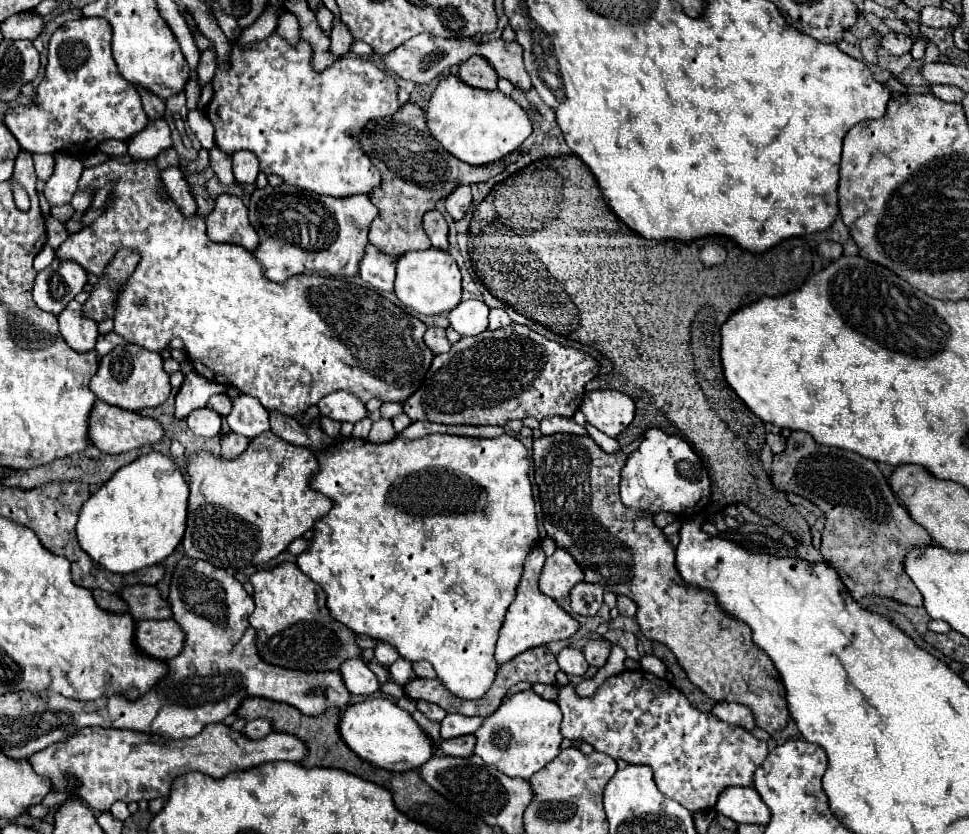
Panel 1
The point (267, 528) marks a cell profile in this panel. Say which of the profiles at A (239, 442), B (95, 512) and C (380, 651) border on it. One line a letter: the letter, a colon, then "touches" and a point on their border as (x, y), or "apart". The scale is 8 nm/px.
A: touches (237, 455)
B: touches (186, 509)
C: apart

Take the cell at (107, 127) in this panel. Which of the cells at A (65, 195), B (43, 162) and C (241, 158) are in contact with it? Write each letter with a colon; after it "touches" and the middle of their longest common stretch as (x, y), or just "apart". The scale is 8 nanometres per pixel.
A: touches (67, 153)
B: touches (43, 152)
C: apart

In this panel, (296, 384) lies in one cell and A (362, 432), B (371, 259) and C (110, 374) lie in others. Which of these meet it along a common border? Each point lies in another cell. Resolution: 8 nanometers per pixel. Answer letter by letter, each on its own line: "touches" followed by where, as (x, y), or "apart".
A: apart
B: touches (375, 289)
C: touches (144, 347)

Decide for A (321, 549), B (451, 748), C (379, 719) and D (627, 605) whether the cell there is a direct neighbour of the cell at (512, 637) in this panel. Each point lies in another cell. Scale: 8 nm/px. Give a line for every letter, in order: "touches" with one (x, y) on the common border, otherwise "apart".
A: touches (511, 602)
B: apart
C: apart
D: apart

